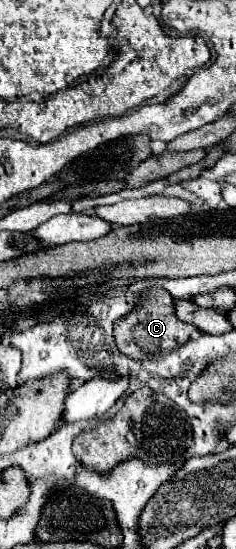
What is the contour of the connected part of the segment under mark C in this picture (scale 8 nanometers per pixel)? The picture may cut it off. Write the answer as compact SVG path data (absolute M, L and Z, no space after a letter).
M164 289L144 291L142 301L136 305L136 309L130 315L126 315L124 319L116 321L116 325L114 325L114 337L116 337L118 349L128 359L134 359L134 361L148 361L148 359L166 357L180 345L184 345L192 337L194 331L196 331L194 325L188 325L176 317L174 299Z

